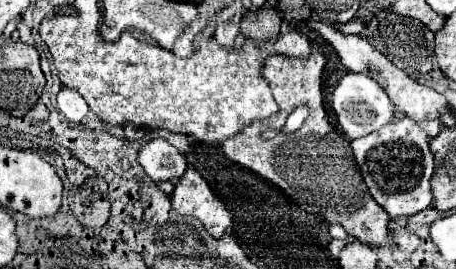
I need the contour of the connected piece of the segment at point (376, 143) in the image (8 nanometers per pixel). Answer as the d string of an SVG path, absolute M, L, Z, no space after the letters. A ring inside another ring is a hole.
M401 117L397 123L389 123L359 137L351 141L351 149L369 193L391 215L391 219L415 215L433 203L433 153L429 149L429 135L421 131L413 119Z

